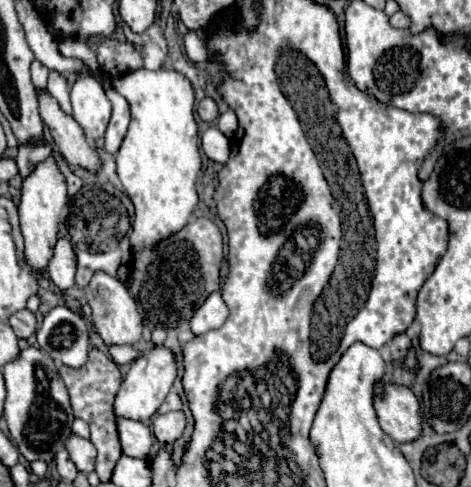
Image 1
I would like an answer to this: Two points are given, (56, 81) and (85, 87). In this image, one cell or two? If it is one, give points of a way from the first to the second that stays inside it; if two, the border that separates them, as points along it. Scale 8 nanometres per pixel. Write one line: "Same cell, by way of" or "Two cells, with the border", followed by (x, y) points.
Two cells, with the border (71, 85), (70, 98), (73, 108), (71, 114)

